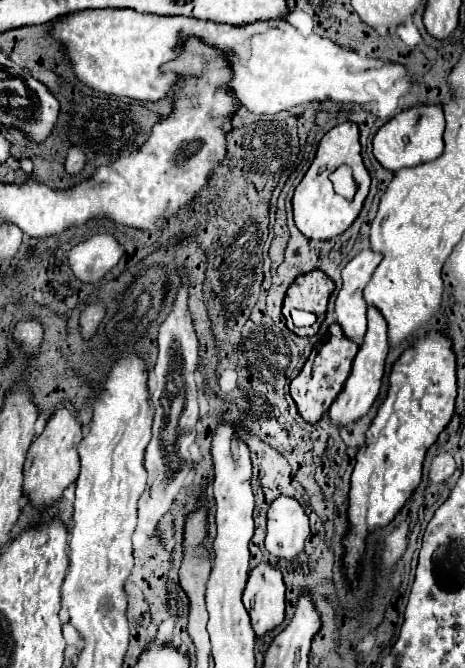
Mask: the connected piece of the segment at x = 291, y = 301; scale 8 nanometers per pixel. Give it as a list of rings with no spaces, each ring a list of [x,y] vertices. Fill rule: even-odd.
[[[312,270],[304,276],[298,276],[294,280],[294,284],[288,288],[286,300],[284,300],[284,308],[282,314],[286,318],[288,328],[296,334],[296,336],[314,336],[324,320],[326,314],[326,306],[328,306],[328,298],[334,290],[334,282],[330,276],[326,276],[322,270]],[[298,308],[298,310],[306,310],[318,316],[316,324],[312,324],[310,328],[296,328],[292,324],[290,318],[290,310]]]

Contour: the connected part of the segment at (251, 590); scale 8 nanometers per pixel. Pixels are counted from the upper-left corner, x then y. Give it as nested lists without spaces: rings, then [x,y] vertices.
[[[262,562],[254,570],[250,570],[248,586],[244,590],[244,606],[252,618],[252,628],[254,628],[258,638],[272,632],[276,626],[280,626],[284,622],[284,616],[286,616],[284,592],[286,592],[286,588],[284,588],[282,574],[278,568],[272,568],[268,562]]]

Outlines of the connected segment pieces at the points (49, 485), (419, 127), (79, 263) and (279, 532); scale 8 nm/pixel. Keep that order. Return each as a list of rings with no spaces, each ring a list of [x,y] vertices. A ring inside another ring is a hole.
[[[72,402],[62,404],[50,416],[44,432],[34,440],[34,444],[28,448],[28,454],[26,454],[24,490],[36,506],[58,500],[62,496],[64,488],[78,478],[80,458],[78,458],[76,448],[82,438],[84,438],[84,432],[82,432],[82,424],[78,420],[78,408]]]
[[[418,106],[400,112],[390,122],[386,122],[374,136],[374,156],[376,160],[392,172],[408,166],[418,166],[436,160],[444,152],[444,112],[440,106]]]
[[[98,234],[70,250],[68,266],[78,280],[96,282],[118,264],[120,256],[122,246],[110,234]]]
[[[280,496],[270,504],[266,550],[284,560],[294,560],[304,550],[304,542],[310,536],[310,520],[298,500]]]

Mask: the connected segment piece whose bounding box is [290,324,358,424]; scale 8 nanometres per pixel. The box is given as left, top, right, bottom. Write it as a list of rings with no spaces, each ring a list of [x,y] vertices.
[[[332,324],[328,330],[328,338],[312,350],[312,354],[306,360],[300,374],[290,382],[290,394],[296,400],[298,414],[308,424],[318,424],[320,418],[324,414],[328,414],[332,402],[336,400],[336,396],[344,388],[344,382],[352,370],[352,360],[354,360],[356,352],[358,352],[358,346],[344,336],[344,332],[340,330],[338,324]]]

